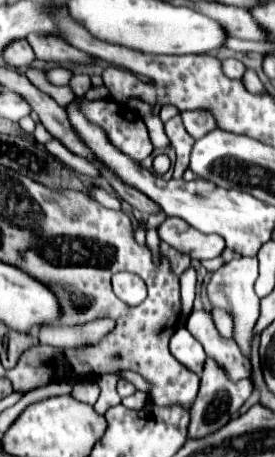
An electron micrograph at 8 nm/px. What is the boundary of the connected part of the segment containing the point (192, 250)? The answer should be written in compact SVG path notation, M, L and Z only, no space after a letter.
M166 217L158 227L158 235L168 245L198 261L214 259L224 251L224 239L220 235L202 235L194 227L186 227L186 221L178 217Z

